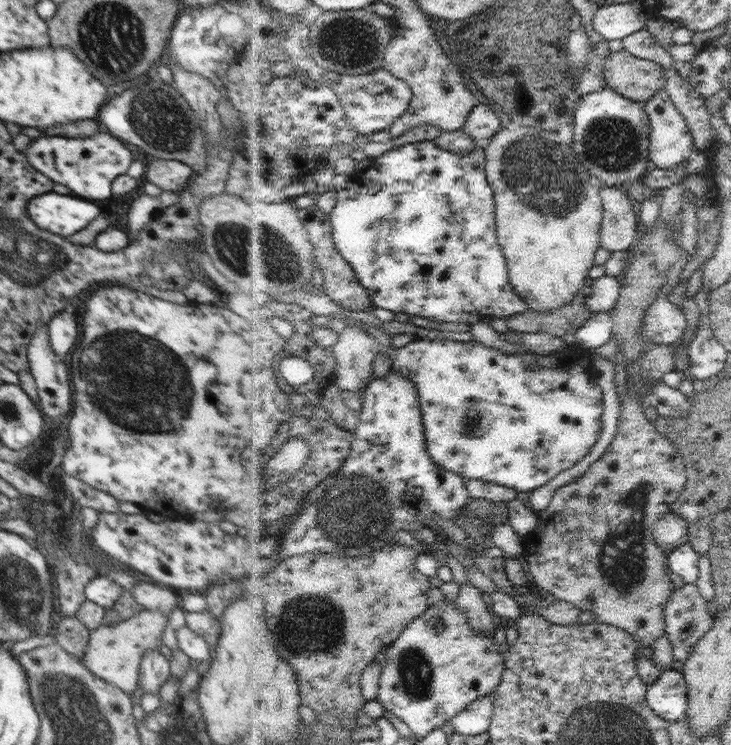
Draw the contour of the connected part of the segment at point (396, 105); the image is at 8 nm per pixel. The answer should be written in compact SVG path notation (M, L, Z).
M386 68L375 70L370 74L360 75L360 82L362 82L362 88L364 88L366 102L358 104L358 106L364 106L364 108L360 108L360 110L346 108L346 112L350 124L363 135L373 135L375 132L382 132L386 128L394 127L410 111L415 100L412 85Z

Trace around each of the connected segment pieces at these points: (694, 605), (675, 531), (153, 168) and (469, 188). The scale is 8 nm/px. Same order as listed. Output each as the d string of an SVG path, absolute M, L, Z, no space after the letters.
M686 583L666 605L667 634L674 644L679 665L692 656L698 639L710 630L714 617L706 604L696 585Z
M671 511L655 526L655 539L671 554L682 545L691 542L690 526L682 516Z
M156 160L148 162L146 178L156 184L162 191L180 192L196 171L179 160Z
M436 140L414 142L402 147L395 147L376 157L368 166L362 167L347 183L347 187L337 194L337 203L332 210L335 241L346 260L354 266L361 283L369 290L378 307L394 313L403 312L413 316L432 318L441 322L462 322L470 326L477 322L492 322L494 318L508 320L510 316L522 314L530 308L527 300L512 284L506 253L499 239L497 220L497 198L495 188L487 171L487 148L476 147L471 153L460 154L442 148Z

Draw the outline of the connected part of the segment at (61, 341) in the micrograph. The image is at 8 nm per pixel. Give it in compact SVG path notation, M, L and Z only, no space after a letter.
M66 308L48 322L51 345L62 358L74 348L78 340L78 317L74 308Z

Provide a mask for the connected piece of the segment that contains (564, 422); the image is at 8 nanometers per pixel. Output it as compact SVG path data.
M423 337L423 338L415 338L414 341L412 341L408 346L405 346L404 348L400 347L384 347L383 352L385 352L394 363L393 370L397 370L398 372L401 372L404 376L408 376L408 378L411 378L415 383L416 386L418 386L418 390L421 394L421 401L423 403L423 411L424 411L424 418L425 418L425 427L427 428L427 441L429 444L429 450L430 453L432 453L432 457L434 457L434 461L438 463L438 465L450 470L454 471L458 474L460 474L464 479L466 479L466 485L468 485L468 482L472 481L473 479L479 479L484 480L488 483L497 483L500 485L504 485L509 488L516 488L519 492L525 492L530 493L538 488L542 488L548 484L551 484L551 481L560 476L564 470L569 470L570 468L574 468L574 466L577 466L586 458L586 456L589 456L589 454L592 452L592 450L596 447L596 444L598 444L598 440L600 440L600 436L602 436L602 424L604 424L604 390L602 390L602 386L600 386L600 372L598 371L598 368L594 365L594 360L592 356L591 350L588 348L585 348L582 350L581 344L577 344L573 342L573 339L569 339L569 343L573 345L579 345L580 348L572 348L570 352L566 352L566 354L560 354L560 366L562 368L558 368L560 372L546 372L546 368L540 368L540 363L542 362L542 358L548 358L548 356L541 356L539 354L536 354L534 352L531 352L528 350L526 353L516 353L516 354L508 354L507 352L504 352L503 350L499 350L499 348L492 348L491 346L488 346L487 344L482 344L481 342L478 342L477 340L473 341L467 341L467 342L458 342L454 340L448 340L445 341L444 338L438 338L432 340L432 338L429 337Z

